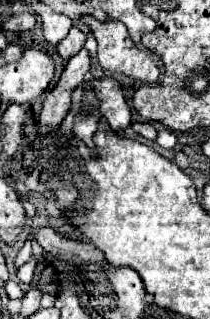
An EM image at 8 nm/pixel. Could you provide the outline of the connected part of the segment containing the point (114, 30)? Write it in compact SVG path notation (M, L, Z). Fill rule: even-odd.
M93 16L81 18L93 32L99 42L99 64L109 72L121 72L137 80L155 84L159 80L157 62L129 38L129 32L123 22L107 18L105 22L95 20Z

